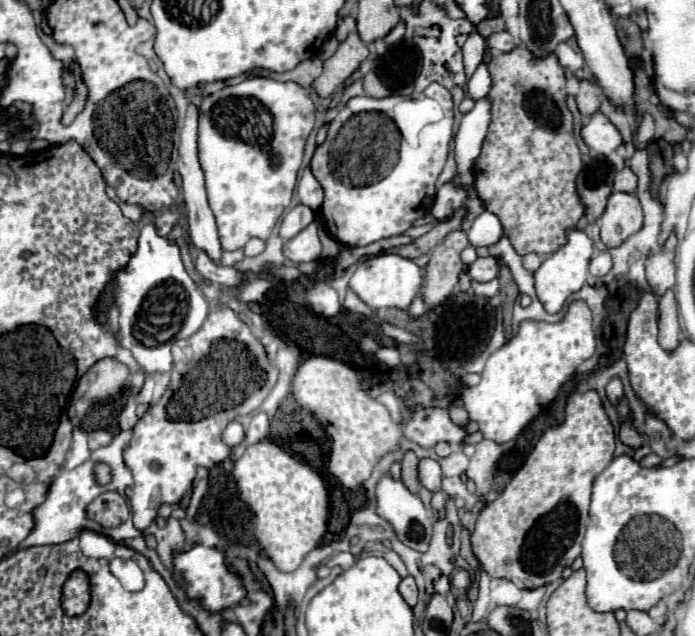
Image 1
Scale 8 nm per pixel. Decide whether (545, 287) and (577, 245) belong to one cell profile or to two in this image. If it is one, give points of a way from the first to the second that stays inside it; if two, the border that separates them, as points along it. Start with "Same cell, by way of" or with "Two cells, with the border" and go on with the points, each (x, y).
Same cell, by way of (561, 261)

